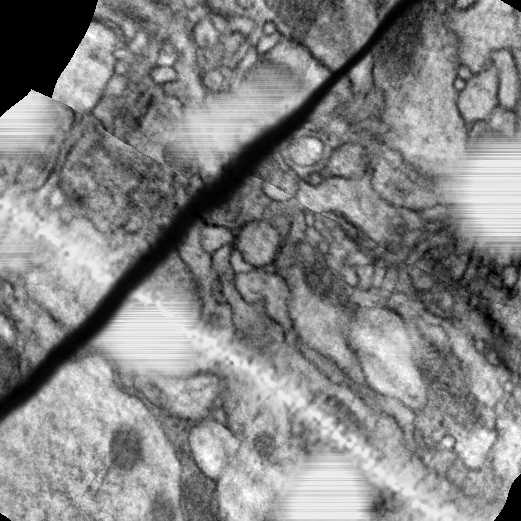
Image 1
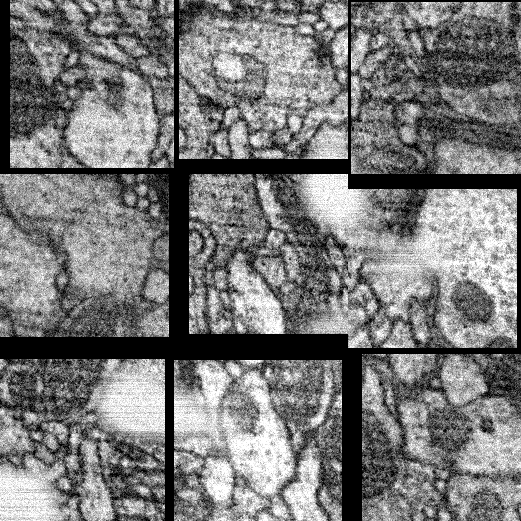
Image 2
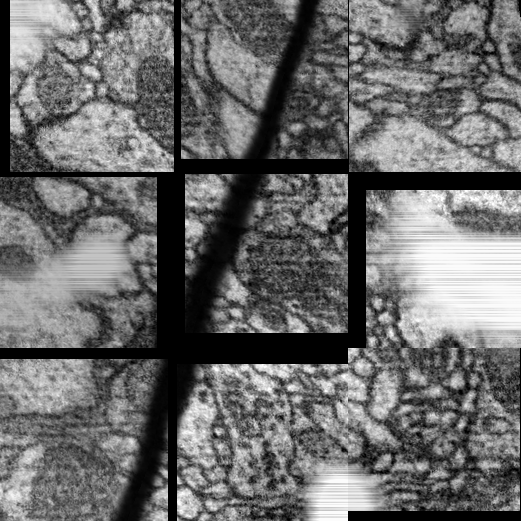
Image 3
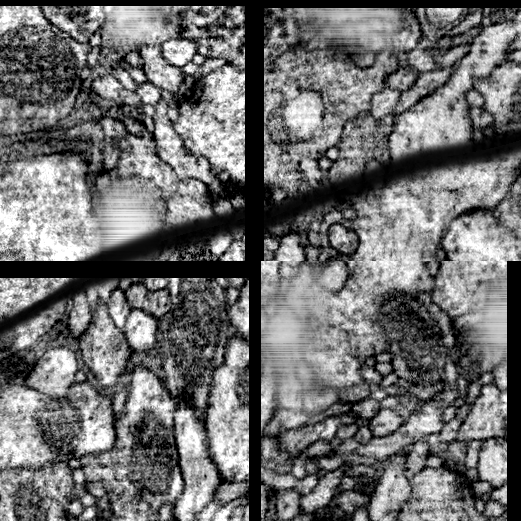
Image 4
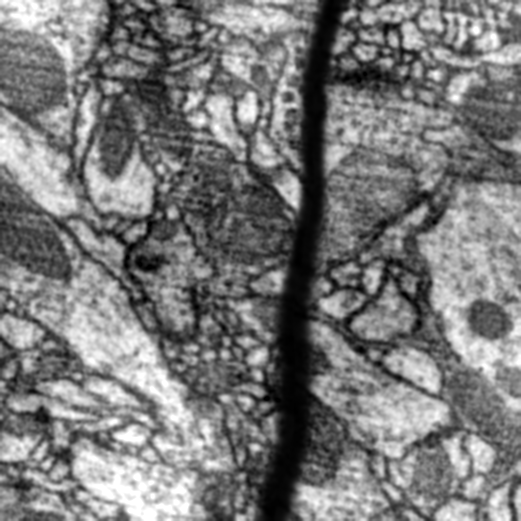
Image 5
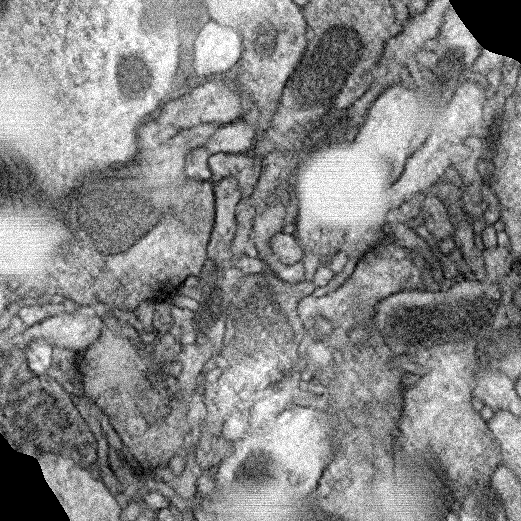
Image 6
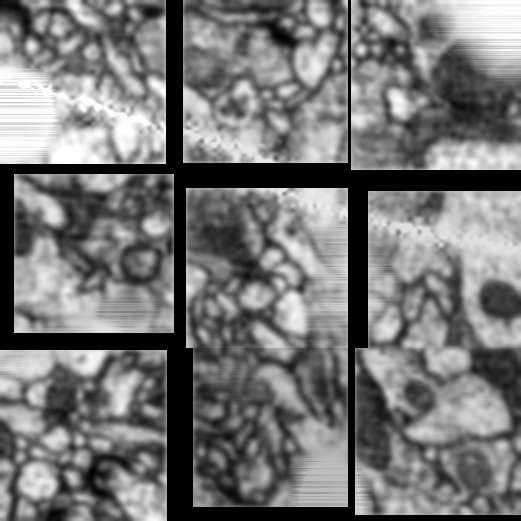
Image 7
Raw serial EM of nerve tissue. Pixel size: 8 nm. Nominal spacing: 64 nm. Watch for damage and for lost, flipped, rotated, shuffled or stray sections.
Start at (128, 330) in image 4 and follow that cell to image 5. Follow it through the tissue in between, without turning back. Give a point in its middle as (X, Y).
(343, 304)

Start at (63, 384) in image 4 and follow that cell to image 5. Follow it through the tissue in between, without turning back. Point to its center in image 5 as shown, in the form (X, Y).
(408, 362)

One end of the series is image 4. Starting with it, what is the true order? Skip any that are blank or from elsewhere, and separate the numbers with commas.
4, 2, 6, 7, 1, 3, 5

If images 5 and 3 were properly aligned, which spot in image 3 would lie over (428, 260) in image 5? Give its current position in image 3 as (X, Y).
(77, 307)

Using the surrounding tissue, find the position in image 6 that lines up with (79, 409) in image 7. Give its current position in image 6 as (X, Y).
(496, 321)

